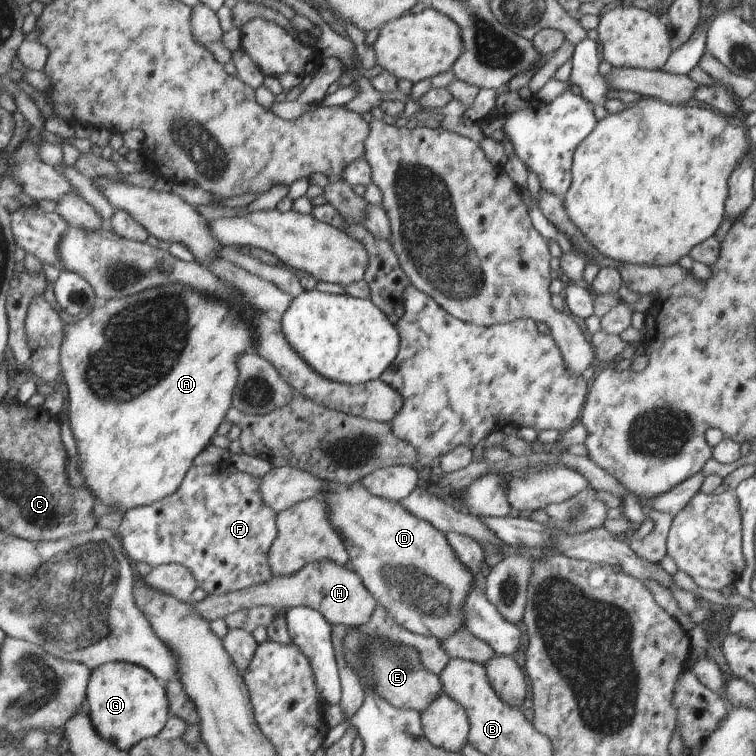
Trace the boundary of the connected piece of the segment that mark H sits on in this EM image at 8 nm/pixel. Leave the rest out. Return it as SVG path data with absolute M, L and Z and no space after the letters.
M329 559L309 563L295 575L275 576L266 583L261 583L244 591L230 592L224 595L209 595L201 602L194 602L194 607L207 619L225 619L237 612L252 611L256 607L269 606L274 610L285 610L291 607L311 607L325 616L331 624L345 624L357 627L367 623L375 608L377 600L366 587L359 574L350 566L338 565Z

